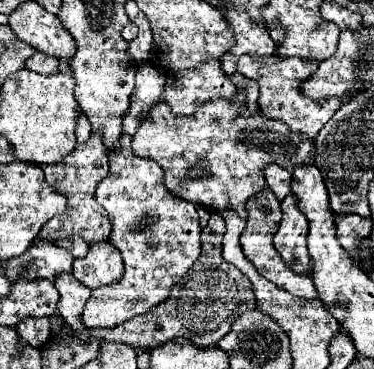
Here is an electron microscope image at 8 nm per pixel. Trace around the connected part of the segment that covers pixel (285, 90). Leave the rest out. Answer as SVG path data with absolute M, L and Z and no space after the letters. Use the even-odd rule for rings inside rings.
M242 55L242 57L238 59L238 67L236 67L236 69L238 69L240 75L258 81L258 85L260 85L260 111L262 111L262 113L266 113L270 119L284 121L286 125L290 125L290 129L294 129L294 131L298 131L298 133L302 133L302 135L306 135L306 137L316 137L318 131L320 131L320 129L330 121L330 117L336 113L336 109L340 107L340 103L350 101L350 97L354 95L354 93L350 93L350 95L346 95L344 99L334 99L334 97L332 97L332 99L326 99L326 101L310 101L310 97L304 97L302 91L298 89L298 85L308 77L308 73L314 73L316 65L318 65L318 63L314 63L314 61L298 61L298 57L290 59L290 57L278 57L278 55L270 55L270 57L250 57L250 55Z

